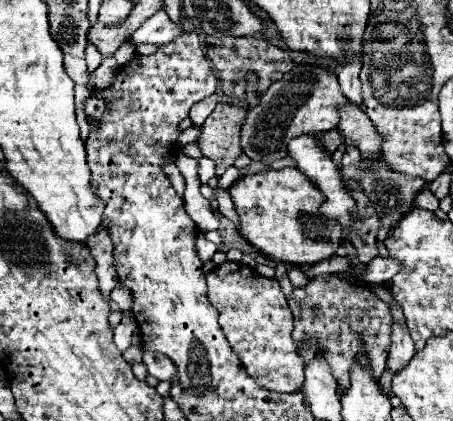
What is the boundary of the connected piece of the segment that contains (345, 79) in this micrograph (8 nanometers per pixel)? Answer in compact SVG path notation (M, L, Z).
M360 60L354 62L354 64L344 64L340 74L338 74L338 82L340 82L340 88L344 92L344 96L350 100L350 104L354 106L360 106L364 108L362 104L362 88L360 88Z

